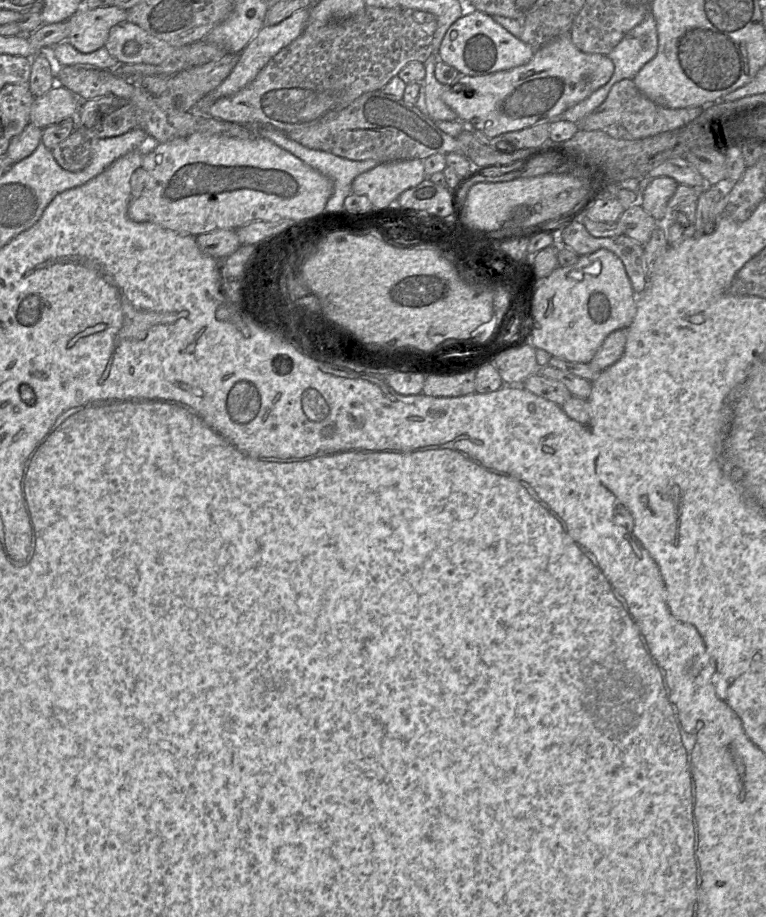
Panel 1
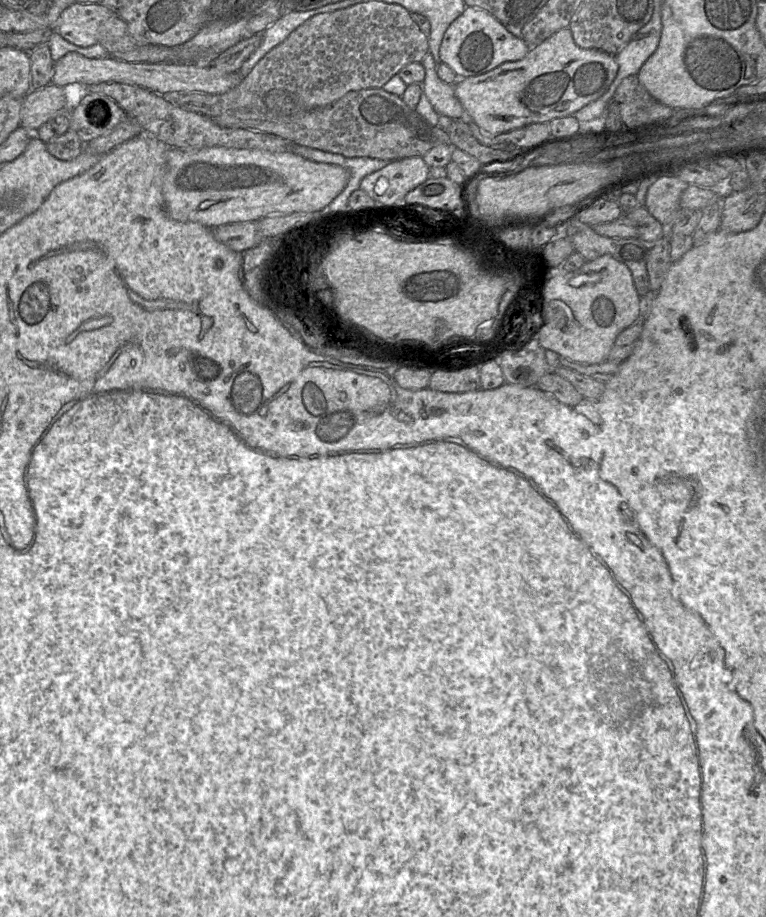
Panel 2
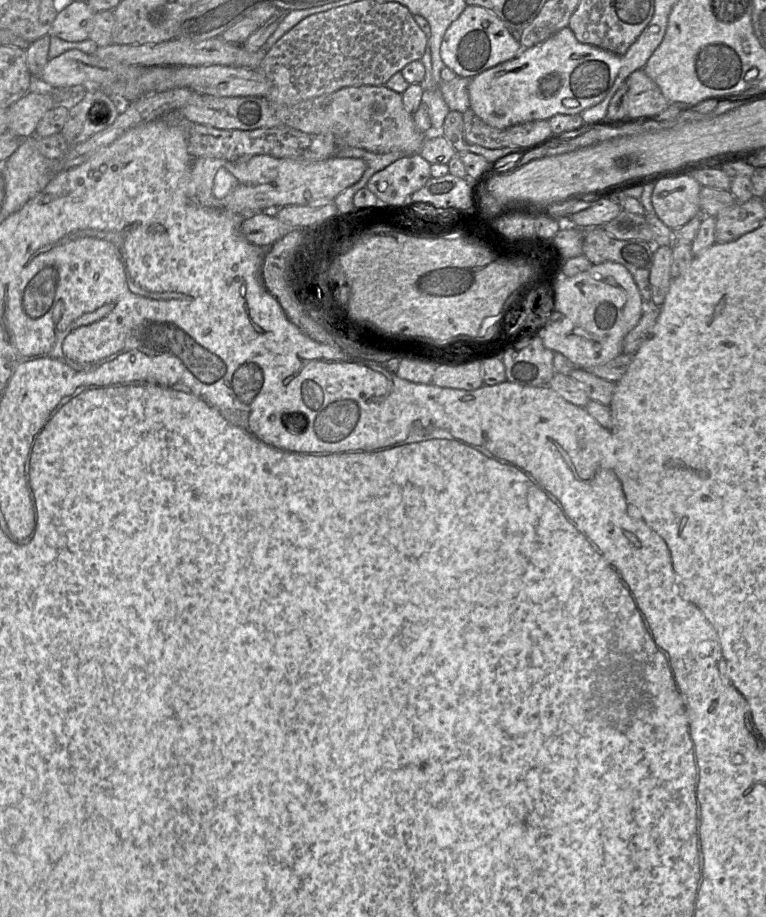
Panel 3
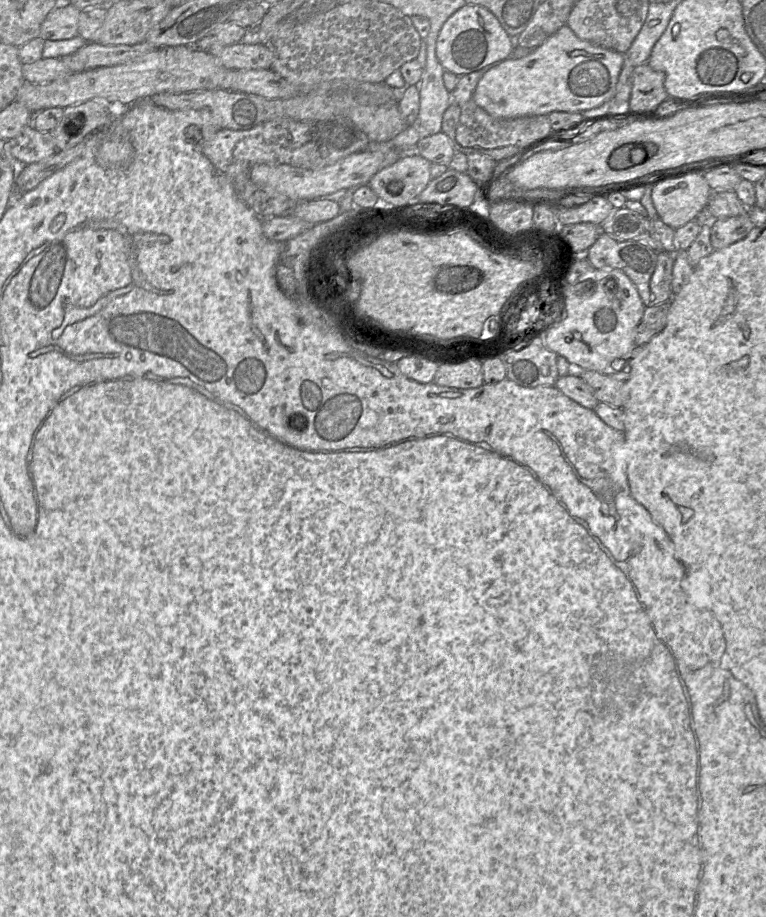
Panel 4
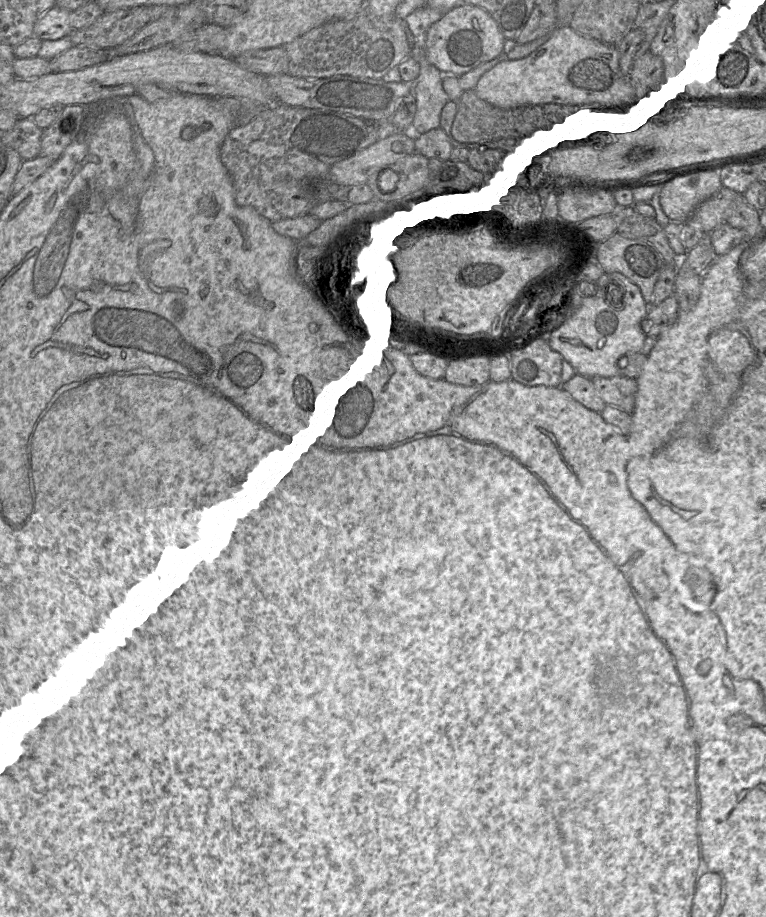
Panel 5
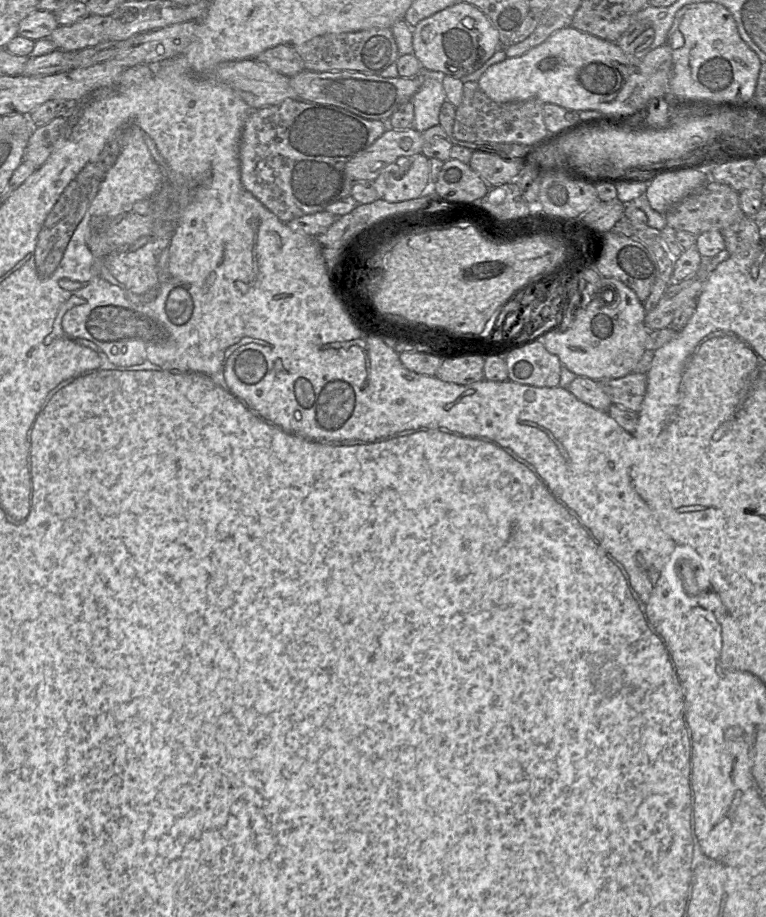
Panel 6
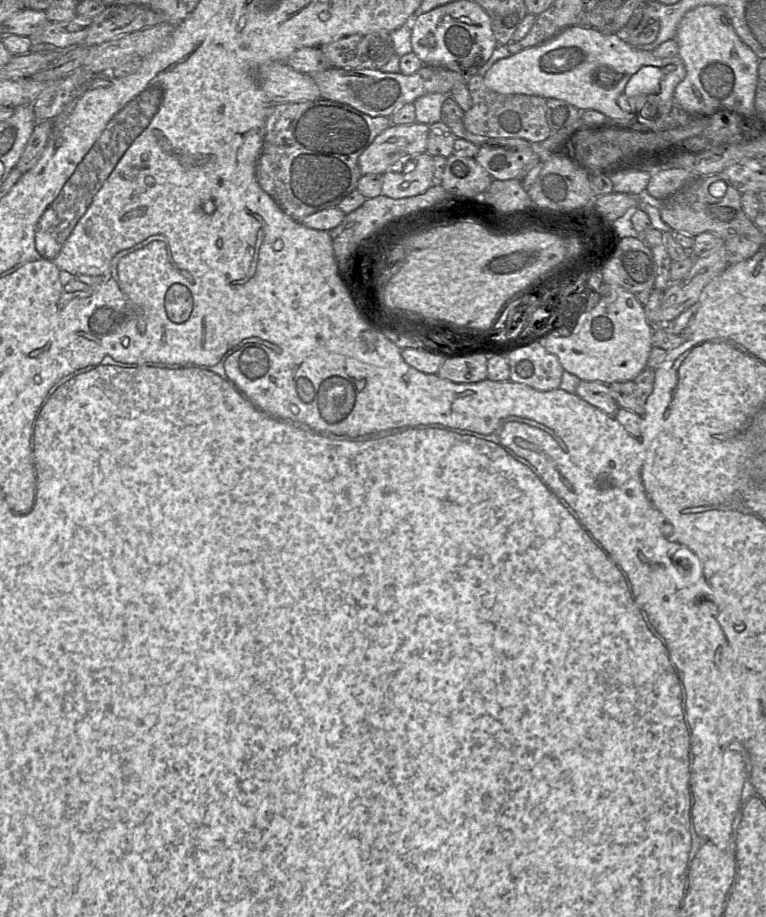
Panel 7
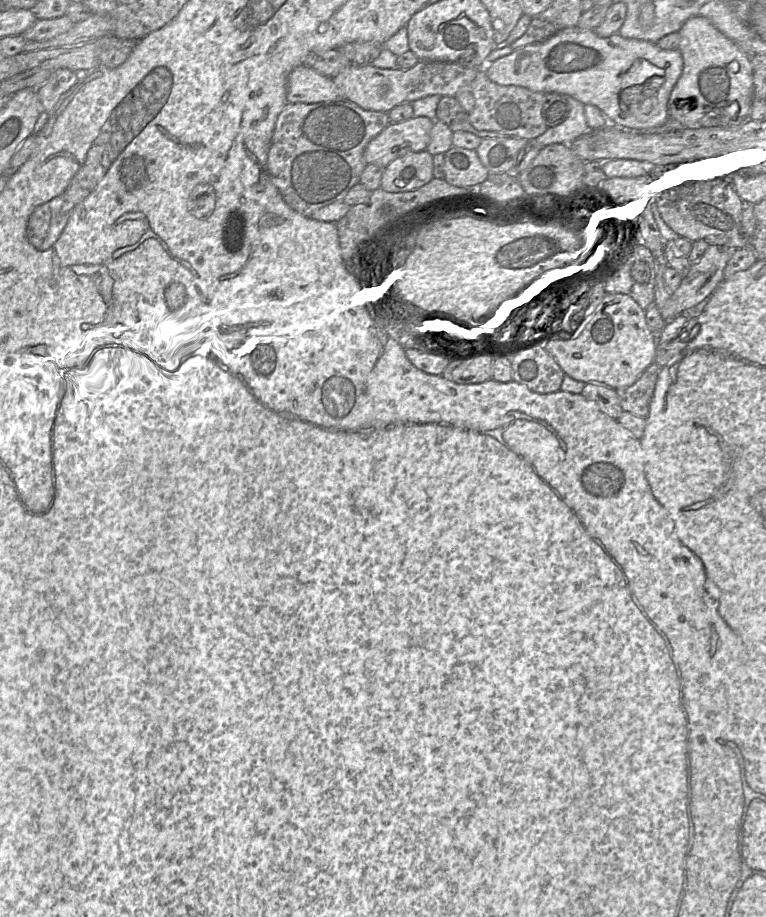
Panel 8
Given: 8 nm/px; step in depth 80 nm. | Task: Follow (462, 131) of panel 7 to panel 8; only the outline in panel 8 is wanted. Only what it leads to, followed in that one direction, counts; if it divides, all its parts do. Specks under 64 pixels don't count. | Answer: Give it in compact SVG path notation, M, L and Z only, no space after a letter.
M444 96L439 101L436 117L446 124L453 132L469 132L480 139L511 137L499 132L476 130L468 119L468 114L455 97Z

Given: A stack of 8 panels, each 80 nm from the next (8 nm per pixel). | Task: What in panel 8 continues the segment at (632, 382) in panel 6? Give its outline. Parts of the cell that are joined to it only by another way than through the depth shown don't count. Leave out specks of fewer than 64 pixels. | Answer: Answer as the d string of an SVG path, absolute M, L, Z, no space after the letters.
M653 362L633 385L615 389L623 411L630 412L644 419L648 416L649 405L661 368Z

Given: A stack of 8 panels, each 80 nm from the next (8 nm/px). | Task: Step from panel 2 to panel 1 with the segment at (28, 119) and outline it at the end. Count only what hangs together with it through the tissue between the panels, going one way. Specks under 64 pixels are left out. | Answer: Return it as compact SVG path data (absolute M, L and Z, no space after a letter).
M55 84L44 95L35 97L30 113L31 123L44 129L77 116L81 104L76 95L67 88Z

